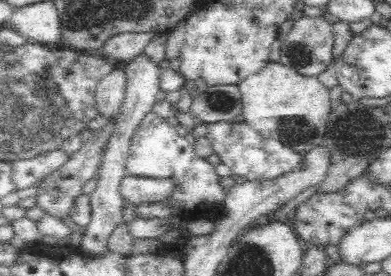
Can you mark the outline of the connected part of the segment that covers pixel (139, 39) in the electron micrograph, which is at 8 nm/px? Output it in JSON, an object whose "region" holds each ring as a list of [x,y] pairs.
{"region":[[[155,32],[117,34],[107,41],[102,55],[120,63],[130,62],[143,54],[145,47],[159,36]]]}

